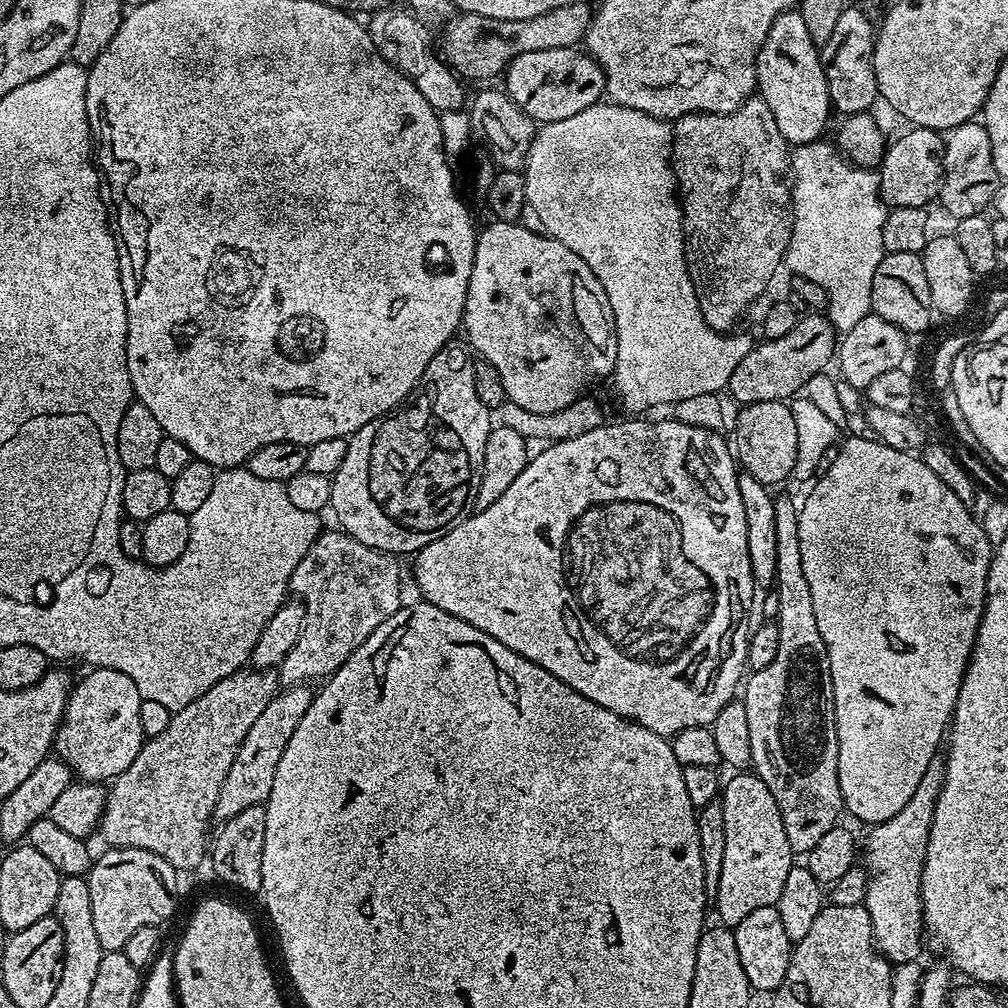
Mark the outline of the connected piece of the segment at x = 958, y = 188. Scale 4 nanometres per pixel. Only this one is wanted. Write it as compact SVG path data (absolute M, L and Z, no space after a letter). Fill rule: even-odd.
M971 120L949 129L944 139L943 166L938 201L957 220L981 215L991 205L1000 181L993 165L990 136L981 121Z

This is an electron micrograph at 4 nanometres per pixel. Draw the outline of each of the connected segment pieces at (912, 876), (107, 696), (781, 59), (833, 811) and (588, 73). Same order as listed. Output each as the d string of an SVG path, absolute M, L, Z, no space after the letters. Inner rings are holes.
M937 753L930 758L922 781L902 810L886 822L873 825L867 832L862 860L868 874L864 906L871 918L872 939L881 955L893 965L917 961L922 950L923 900L920 894L921 870L924 868L925 848L937 796L945 780L945 755Z
M92 668L75 681L68 705L56 731L54 752L70 766L73 777L84 782L111 782L138 758L146 739L138 718L138 686L118 670Z
M800 11L780 12L774 18L766 42L762 42L762 50L758 50L756 87L759 99L770 106L774 123L782 130L782 138L789 146L812 144L825 135L832 100L828 96L820 48L810 40Z
M777 495L774 499L774 527L778 530L778 570L776 571L776 616L778 626L778 654L774 662L762 670L752 672L743 681L742 699L746 706L746 719L750 725L751 767L755 775L770 786L774 802L782 814L786 826L786 838L793 853L807 854L819 845L819 840L840 820L840 812L845 811L842 790L838 786L838 730L832 697L832 679L826 642L818 634L818 618L814 618L814 601L810 585L806 583L806 573L802 570L802 546L798 546L797 501L788 496Z
M579 47L530 50L526 54L518 54L503 73L502 87L537 125L562 122L562 118L579 114L586 110L586 106L601 103L606 92L603 68L594 56Z

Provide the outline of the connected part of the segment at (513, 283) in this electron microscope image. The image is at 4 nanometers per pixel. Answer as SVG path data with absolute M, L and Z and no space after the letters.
M493 219L491 223L485 228L481 227L476 237L476 249L472 259L462 321L463 331L468 331L469 341L467 340L467 343L477 353L480 351L479 355L491 362L494 370L498 370L498 374L502 374L502 386L506 386L509 401L517 403L525 410L534 411L536 414L550 414L552 411L562 410L563 407L570 406L580 396L585 395L591 384L596 384L599 380L606 379L607 376L609 379L615 373L616 359L618 358L616 319L610 310L606 290L602 290L602 282L598 282L598 278L590 270L590 266L586 266L586 262L582 262L582 258L578 258L578 254L574 254L574 250L562 246L562 242L558 242L553 236L541 234L535 227L533 227L534 229L523 228L523 223L520 222Z

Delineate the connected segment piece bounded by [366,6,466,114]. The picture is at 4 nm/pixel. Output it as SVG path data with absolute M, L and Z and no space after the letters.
M385 6L369 15L366 27L378 52L387 61L395 65L404 76L414 82L422 96L426 98L426 102L437 113L463 109L466 102L463 88L465 85L461 82L457 73L452 71L448 62L444 61L437 51L435 53L430 48L427 43L428 36L424 28L426 27L425 23L415 13L402 8L396 10L391 6Z

